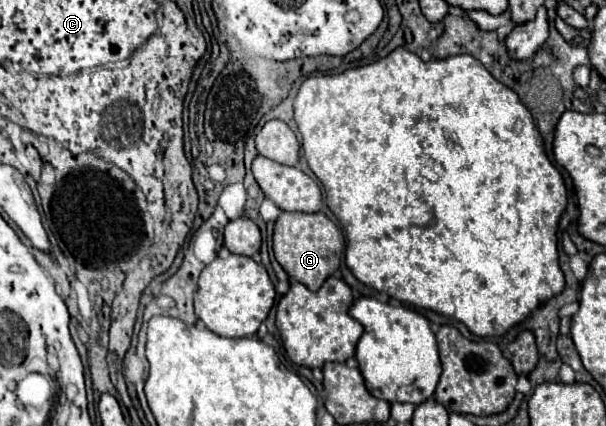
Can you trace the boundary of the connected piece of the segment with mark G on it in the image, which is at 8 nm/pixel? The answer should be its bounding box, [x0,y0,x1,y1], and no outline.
[274,211,344,291]

